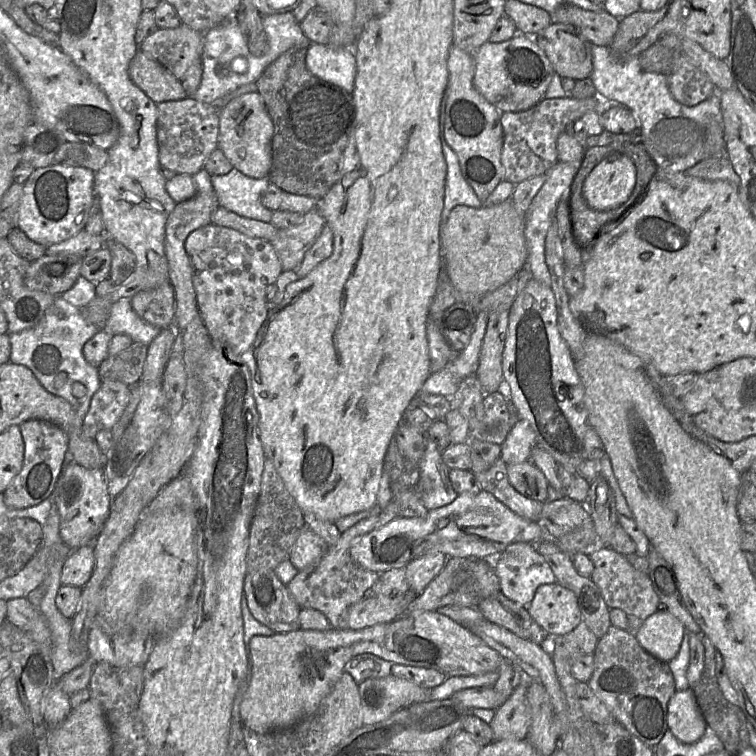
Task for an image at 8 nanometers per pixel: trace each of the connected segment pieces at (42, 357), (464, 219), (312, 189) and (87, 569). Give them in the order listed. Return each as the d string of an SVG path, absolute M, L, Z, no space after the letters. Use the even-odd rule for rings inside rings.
M56 297L36 327L9 334L11 344L9 362L27 367L49 393L66 400L76 410L83 423L91 399L101 387L102 381L98 368L85 360L82 350L84 344L99 331L96 326L86 321L81 309L62 297ZM74 382L79 382L86 388L86 394L81 400L72 394Z
M511 199L492 206L472 208L456 206L450 212L448 220L441 227L441 257L443 267L452 284L464 294L486 294L494 291L511 280L527 262L524 214L518 212Z
M307 49L287 50L255 83L274 125L270 182L291 194L322 199L340 175L355 108L352 93L318 78L307 69Z
M93 544L81 546L66 558L61 573L62 586L83 588L90 580L95 566Z

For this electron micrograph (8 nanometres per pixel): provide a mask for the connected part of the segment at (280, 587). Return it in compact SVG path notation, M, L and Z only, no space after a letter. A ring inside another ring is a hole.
M273 569L248 571L244 580L244 597L254 618L275 634L300 629L301 607Z

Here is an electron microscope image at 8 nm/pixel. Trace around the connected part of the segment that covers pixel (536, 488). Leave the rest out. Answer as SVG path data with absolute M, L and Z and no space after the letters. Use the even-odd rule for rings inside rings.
M531 461L507 465L510 484L523 496L545 503L548 500L548 481Z

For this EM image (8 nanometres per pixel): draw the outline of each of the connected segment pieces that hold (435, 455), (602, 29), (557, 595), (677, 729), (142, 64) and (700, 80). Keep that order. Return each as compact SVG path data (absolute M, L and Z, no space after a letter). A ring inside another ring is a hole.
M426 435L426 449L419 464L420 478L415 490L422 504L433 510L453 502L458 494L454 490L449 468L442 458L442 451L437 444Z
M570 3L559 5L550 15L553 23L573 25L585 39L597 46L609 47L620 24L619 19L603 8L589 11Z
M558 582L539 586L526 607L550 637L571 632L583 620L577 597Z
M692 689L676 691L672 695L668 703L667 724L682 743L692 744L703 737L707 724Z
M140 49L130 61L128 73L134 84L157 104L188 96L181 80Z
M657 41L638 58L644 70L661 73L667 78L673 97L683 105L695 106L718 92L710 78L681 49L669 49Z

